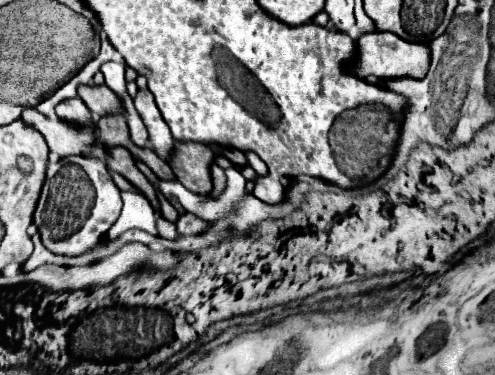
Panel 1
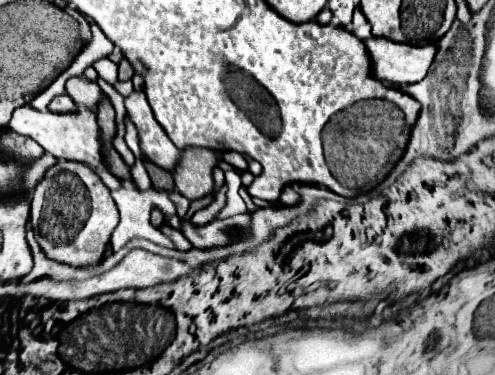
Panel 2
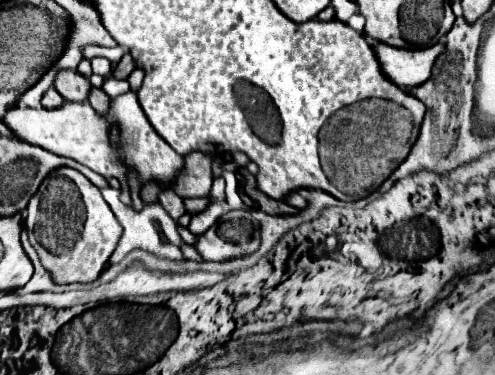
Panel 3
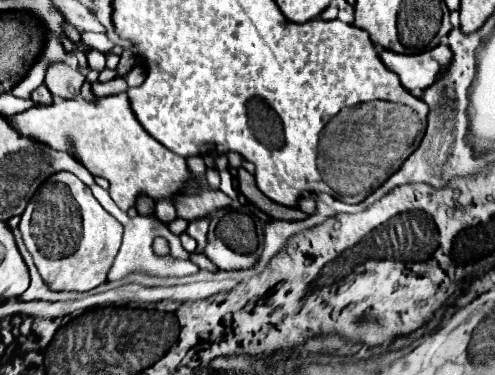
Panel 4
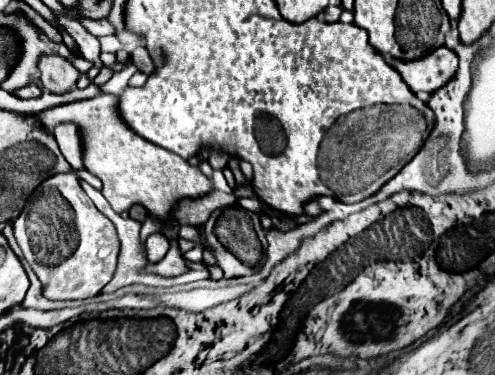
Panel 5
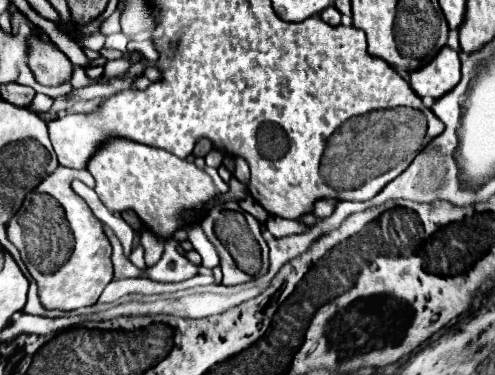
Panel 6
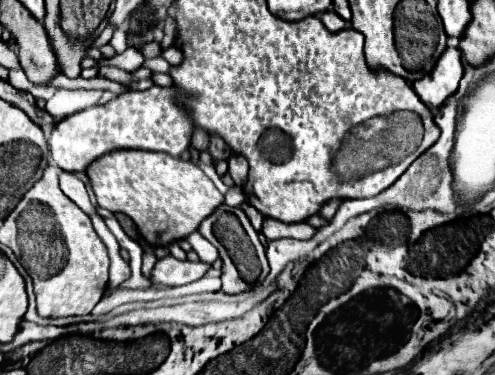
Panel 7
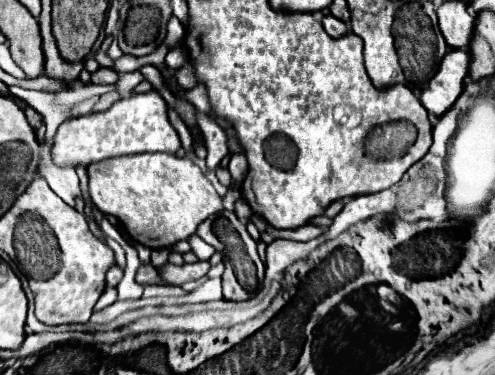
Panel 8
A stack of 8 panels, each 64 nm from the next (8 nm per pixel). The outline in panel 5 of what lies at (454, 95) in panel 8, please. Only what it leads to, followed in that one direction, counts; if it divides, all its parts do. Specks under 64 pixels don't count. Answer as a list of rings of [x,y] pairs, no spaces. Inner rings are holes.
[[[440,46],[424,60],[414,60],[412,64],[404,64],[402,60],[396,60],[396,70],[412,92],[434,94],[456,76],[458,56],[446,46]]]

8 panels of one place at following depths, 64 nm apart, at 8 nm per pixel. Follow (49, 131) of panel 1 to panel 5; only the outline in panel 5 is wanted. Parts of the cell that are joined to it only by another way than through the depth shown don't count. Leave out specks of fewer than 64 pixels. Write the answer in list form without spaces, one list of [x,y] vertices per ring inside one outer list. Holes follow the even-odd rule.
[[[98,94],[90,100],[56,106],[36,114],[36,118],[50,132],[60,122],[74,122],[80,124],[80,128],[88,128],[88,152],[84,154],[84,168],[102,180],[100,192],[114,212],[140,204],[148,216],[166,222],[170,220],[170,212],[180,200],[202,198],[212,190],[212,180],[204,176],[200,168],[190,166],[174,152],[168,152],[156,144],[148,144],[134,132],[128,132],[128,128],[120,124],[120,116],[116,116],[116,96],[112,94]]]

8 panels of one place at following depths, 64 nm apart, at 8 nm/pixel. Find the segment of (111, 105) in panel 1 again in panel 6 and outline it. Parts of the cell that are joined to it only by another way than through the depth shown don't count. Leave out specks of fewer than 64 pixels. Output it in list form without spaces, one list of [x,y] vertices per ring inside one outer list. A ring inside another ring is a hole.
[[[44,34],[28,38],[28,68],[44,86],[64,84],[72,74],[72,62]]]

